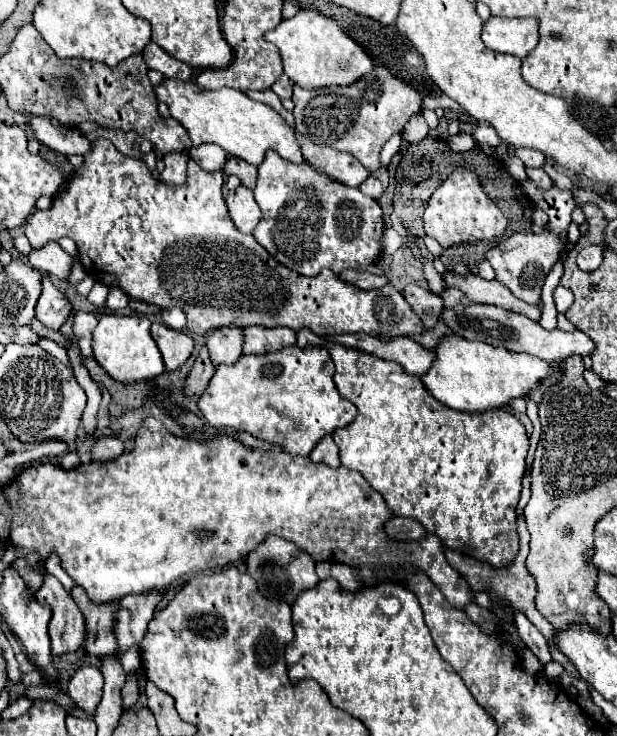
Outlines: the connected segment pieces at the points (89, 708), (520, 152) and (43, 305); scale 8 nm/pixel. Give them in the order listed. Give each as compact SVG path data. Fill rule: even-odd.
M82 666L74 672L70 682L66 684L64 692L88 714L94 712L100 696L102 696L104 678L96 666Z
M518 148L518 150L514 150L514 154L524 162L524 166L534 166L534 168L538 168L538 166L542 166L542 162L544 162L544 154L540 154L538 150Z
M42 280L42 294L38 298L36 304L36 318L52 328L52 330L60 330L60 326L66 322L68 314L72 312L70 302L62 296L62 292L48 280Z

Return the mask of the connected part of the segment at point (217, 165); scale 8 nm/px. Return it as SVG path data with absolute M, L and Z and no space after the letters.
M202 144L196 148L190 148L188 152L202 170L222 170L222 166L226 164L226 154L220 146L214 144Z

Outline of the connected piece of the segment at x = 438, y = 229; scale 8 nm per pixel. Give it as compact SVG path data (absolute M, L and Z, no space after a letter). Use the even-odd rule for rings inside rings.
M454 170L428 200L428 206L424 210L424 228L426 234L438 240L442 248L448 248L460 242L490 240L490 236L502 236L506 230L506 218L502 216L500 208L484 194L474 172Z

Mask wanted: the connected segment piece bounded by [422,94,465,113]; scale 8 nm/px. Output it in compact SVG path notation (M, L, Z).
M444 94L440 96L425 96L422 108L452 109L458 113L465 113L464 109L458 103Z

